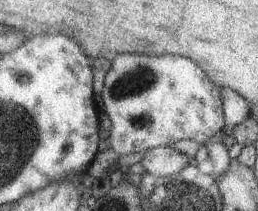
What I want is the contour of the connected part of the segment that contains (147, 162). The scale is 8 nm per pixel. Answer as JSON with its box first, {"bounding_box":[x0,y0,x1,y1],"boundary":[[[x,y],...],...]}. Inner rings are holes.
{"bounding_box":[141,146,189,177],"boundary":[[[159,146],[148,149],[141,161],[145,170],[157,177],[172,176],[189,165],[189,158],[172,146]]]}

